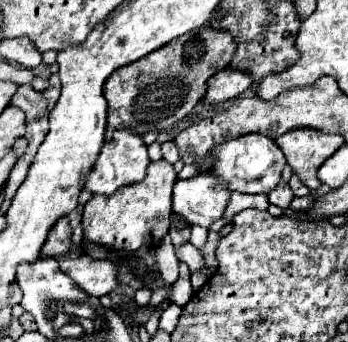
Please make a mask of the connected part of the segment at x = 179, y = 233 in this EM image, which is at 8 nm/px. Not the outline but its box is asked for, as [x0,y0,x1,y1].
[169,212,191,248]

